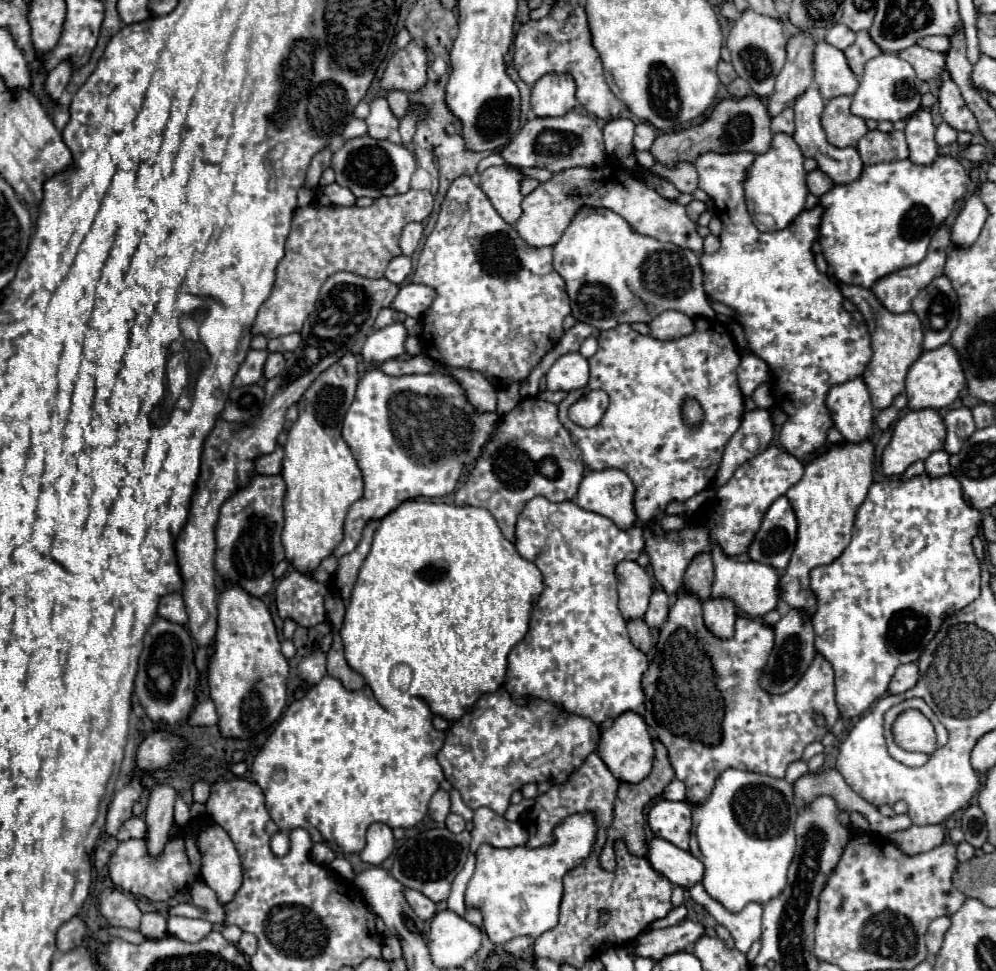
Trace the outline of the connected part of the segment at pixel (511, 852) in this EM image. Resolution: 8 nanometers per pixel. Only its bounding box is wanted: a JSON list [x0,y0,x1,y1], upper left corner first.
[464,811,596,945]

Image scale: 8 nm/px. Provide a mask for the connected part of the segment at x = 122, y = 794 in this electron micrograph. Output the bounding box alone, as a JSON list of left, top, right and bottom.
[106,779,142,837]

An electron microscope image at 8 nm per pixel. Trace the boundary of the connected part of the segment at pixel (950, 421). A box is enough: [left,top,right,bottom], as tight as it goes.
[944,407,976,455]

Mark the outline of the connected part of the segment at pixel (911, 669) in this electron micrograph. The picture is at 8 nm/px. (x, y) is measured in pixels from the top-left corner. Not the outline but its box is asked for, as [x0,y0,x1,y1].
[890,663,918,693]

